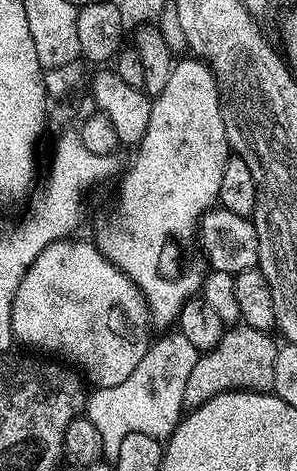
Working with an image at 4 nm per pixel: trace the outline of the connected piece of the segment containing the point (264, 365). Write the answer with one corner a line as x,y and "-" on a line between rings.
230,326
215,349
198,354
195,369
191,369
191,377
187,377
187,386
183,388
183,408
202,407
211,401
211,397
219,397
228,391
272,392
275,353
279,346
273,337
270,332
254,327

